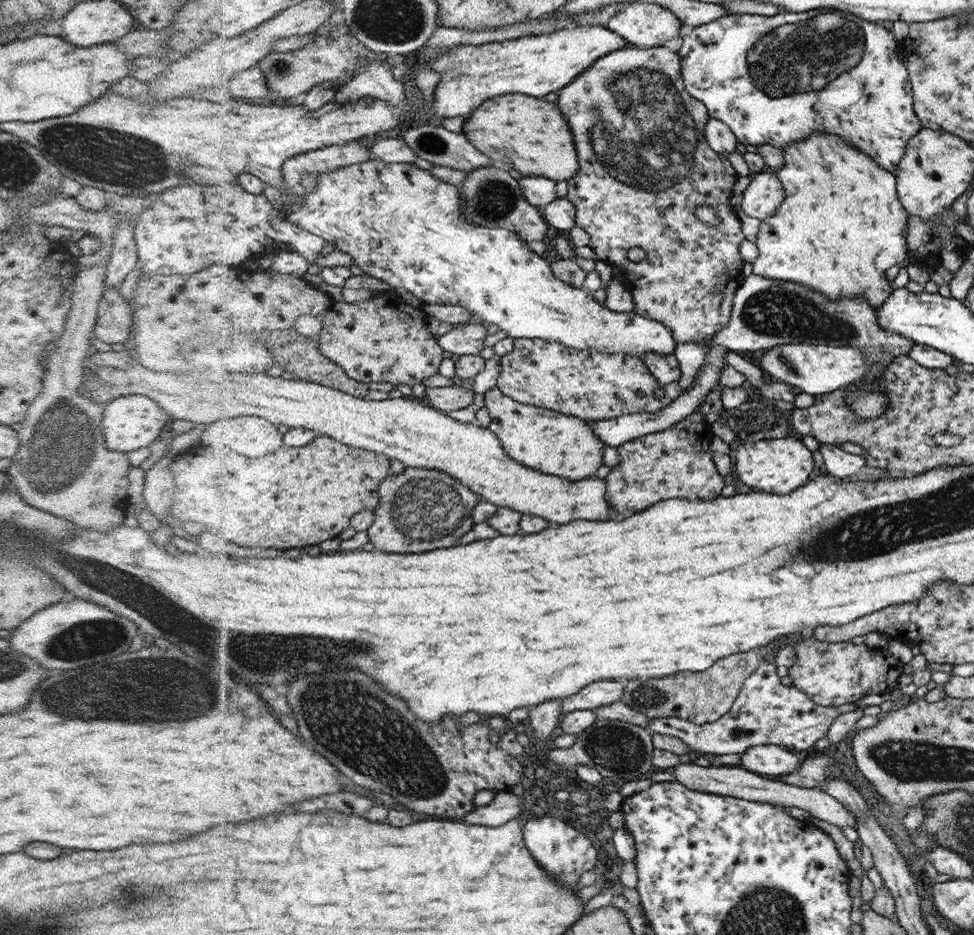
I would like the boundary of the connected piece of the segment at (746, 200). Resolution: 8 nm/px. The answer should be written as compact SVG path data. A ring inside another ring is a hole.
M775 173L752 175L750 184L743 192L741 210L761 221L774 215L785 200L780 181Z

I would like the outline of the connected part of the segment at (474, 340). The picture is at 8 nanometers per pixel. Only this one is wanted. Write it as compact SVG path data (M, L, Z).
M465 323L454 326L452 330L438 338L440 346L447 352L466 355L478 355L484 348L486 340L487 325L476 323Z

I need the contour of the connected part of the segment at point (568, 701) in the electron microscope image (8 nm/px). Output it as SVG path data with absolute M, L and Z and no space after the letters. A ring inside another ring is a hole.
M604 680L598 684L590 684L588 688L584 688L586 692L577 692L576 695L566 697L561 704L562 714L568 715L575 710L594 710L600 706L608 706L616 701L621 700L621 696L625 687L625 681Z

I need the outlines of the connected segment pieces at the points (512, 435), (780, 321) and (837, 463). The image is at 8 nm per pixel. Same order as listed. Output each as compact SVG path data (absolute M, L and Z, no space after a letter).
M497 386L486 394L485 407L490 417L487 428L501 439L510 457L528 468L568 480L582 480L602 466L602 452L606 446L600 442L600 437L594 436L593 425L588 419L568 416L538 405L522 404L522 401L506 396Z
M749 275L733 298L730 324L724 330L717 331L709 343L677 343L673 355L681 370L679 385L684 392L689 389L713 346L725 346L737 353L766 351L781 344L826 344L859 348L866 357L869 372L862 379L846 386L846 400L859 418L876 419L885 414L885 408L889 406L888 392L877 388L877 382L884 378L885 370L891 362L898 356L907 355L915 342L881 328L876 310L866 297L828 300L820 292L802 284Z
M821 444L820 452L827 474L839 480L853 476L866 464L863 456L851 456L838 445Z

